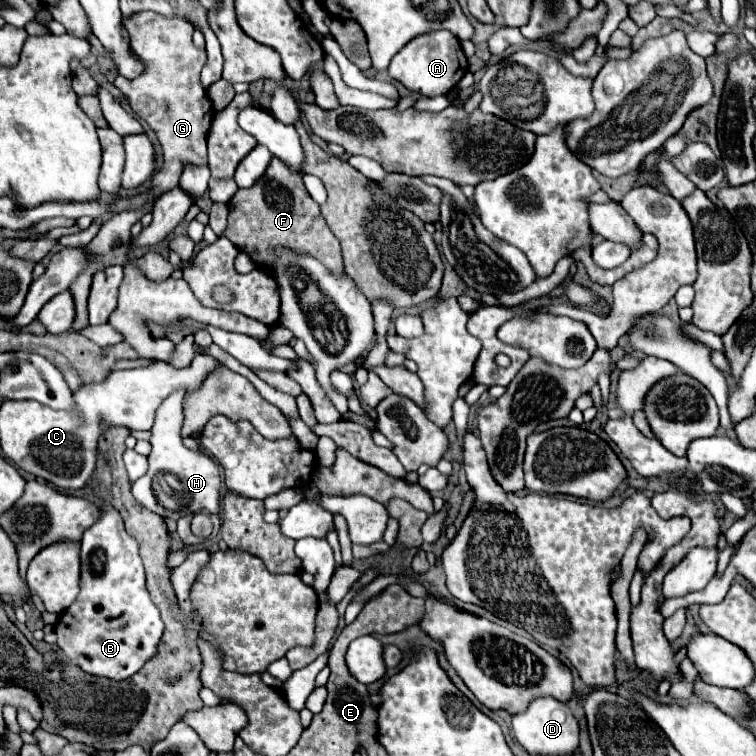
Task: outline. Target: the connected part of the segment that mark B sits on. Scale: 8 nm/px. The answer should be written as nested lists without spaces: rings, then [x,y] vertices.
[[[97,452],[97,470],[89,484],[103,500],[105,508],[101,510],[101,518],[83,534],[81,592],[55,624],[57,646],[67,660],[83,672],[109,680],[125,680],[137,674],[143,664],[157,654],[157,644],[163,636],[163,622],[145,588],[139,544],[127,534],[121,514],[117,514],[109,504],[111,472],[101,452]]]

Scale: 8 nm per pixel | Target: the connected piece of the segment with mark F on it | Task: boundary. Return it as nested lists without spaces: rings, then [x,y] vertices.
[[[275,156],[271,158],[269,168],[261,176],[261,180],[257,180],[257,184],[253,184],[251,188],[239,188],[229,200],[229,224],[223,236],[227,236],[241,252],[249,254],[253,262],[261,264],[259,268],[263,270],[271,268],[271,264],[275,262],[273,248],[281,244],[317,258],[331,272],[343,272],[339,242],[323,220],[319,204],[305,190],[301,174],[291,172]]]

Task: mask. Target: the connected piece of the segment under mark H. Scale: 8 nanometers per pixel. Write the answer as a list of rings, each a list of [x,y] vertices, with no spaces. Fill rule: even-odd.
[[[183,392],[169,394],[157,410],[155,424],[151,428],[151,454],[149,454],[149,472],[133,484],[133,498],[147,510],[179,520],[183,514],[193,514],[197,510],[219,510],[219,468],[215,460],[203,452],[193,452],[183,446],[179,430],[183,422],[181,400]]]

